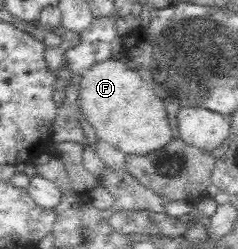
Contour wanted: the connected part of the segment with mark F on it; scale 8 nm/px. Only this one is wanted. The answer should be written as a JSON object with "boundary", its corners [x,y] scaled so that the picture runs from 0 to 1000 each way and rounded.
{"boundary":[[[487,237],[416,249],[345,297],[328,365],[340,458],[395,514],[408,554],[458,570],[529,627],[630,618],[685,598],[735,554],[681,398],[647,378],[571,277],[538,277]]]}

